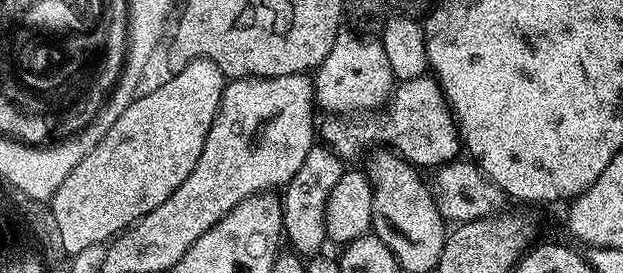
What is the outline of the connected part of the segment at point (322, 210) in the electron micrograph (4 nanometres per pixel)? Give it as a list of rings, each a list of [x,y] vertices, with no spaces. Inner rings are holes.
[[[322,144],[312,146],[309,156],[301,164],[297,176],[282,187],[283,203],[283,238],[292,251],[300,256],[315,256],[323,244],[328,241],[326,232],[326,205],[329,196],[345,171],[344,159],[338,158],[332,150]]]

